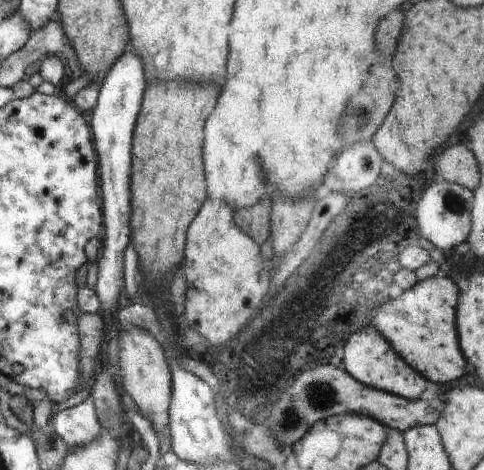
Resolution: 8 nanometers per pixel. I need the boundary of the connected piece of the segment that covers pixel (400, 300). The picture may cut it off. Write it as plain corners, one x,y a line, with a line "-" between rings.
435,275
427,280
418,280
409,290
396,293
389,302
381,303
377,312
371,312
371,320
366,327
374,328
386,340
393,350
421,376
435,384
447,384
466,375
467,361
459,346
456,328
456,308
460,290
448,277

